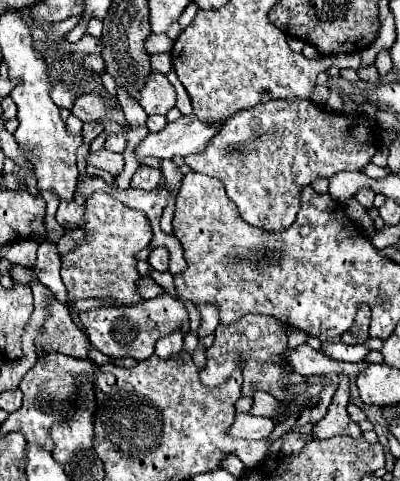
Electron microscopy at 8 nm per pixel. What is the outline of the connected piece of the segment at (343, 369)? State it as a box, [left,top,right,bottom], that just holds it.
[288,345,370,377]

